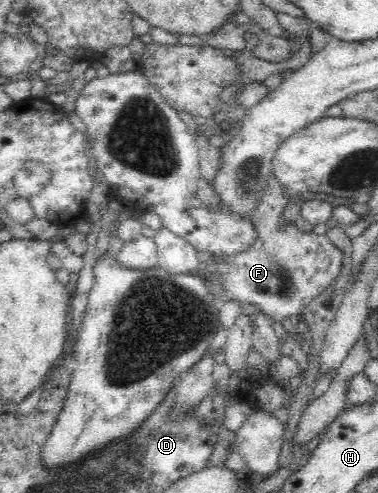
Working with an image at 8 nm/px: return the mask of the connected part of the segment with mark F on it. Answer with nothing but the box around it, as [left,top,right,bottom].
[201,174,342,321]

